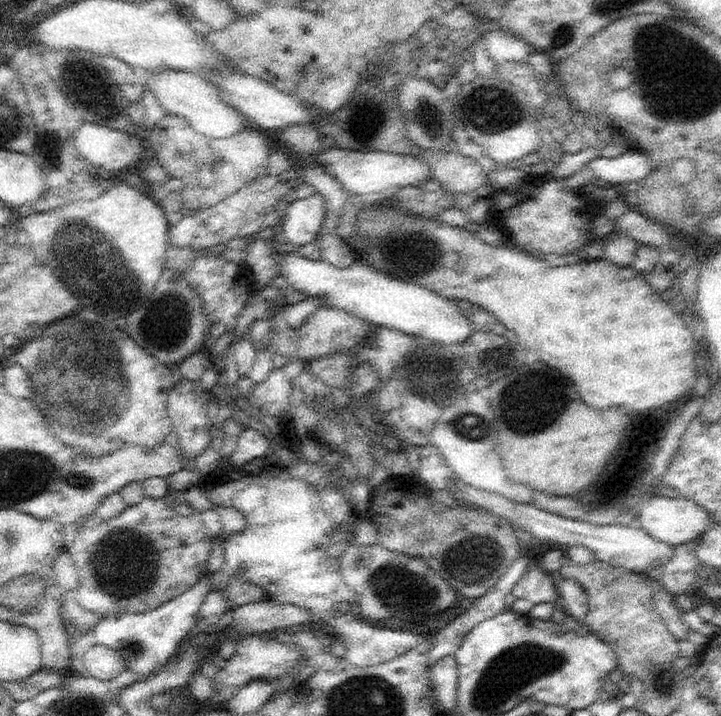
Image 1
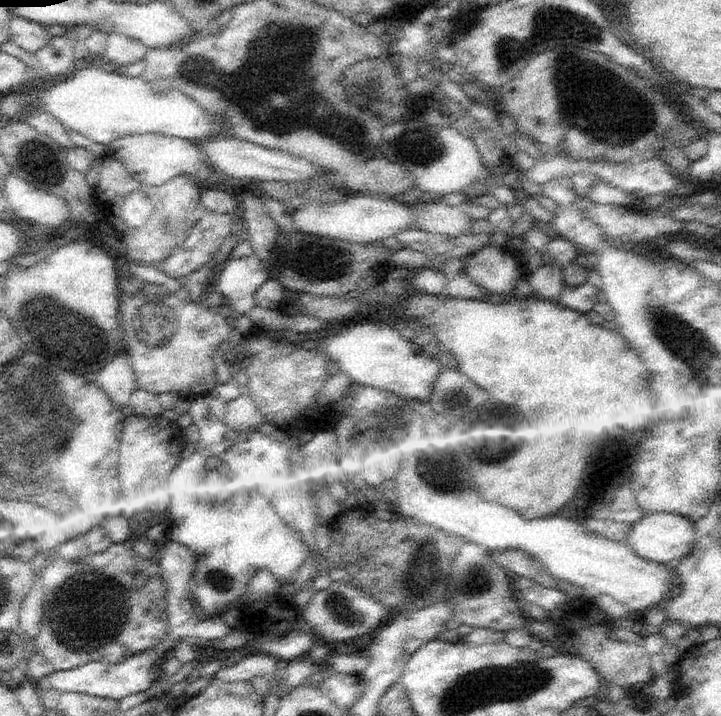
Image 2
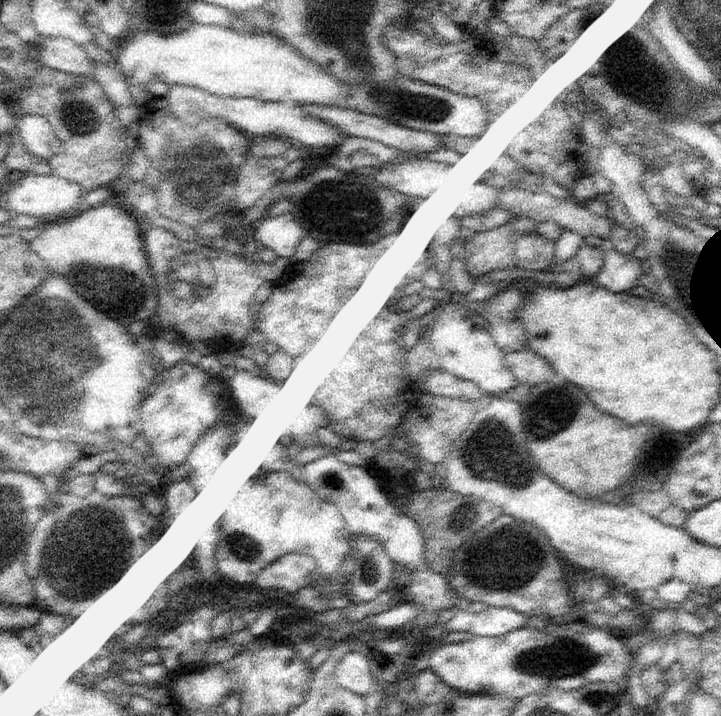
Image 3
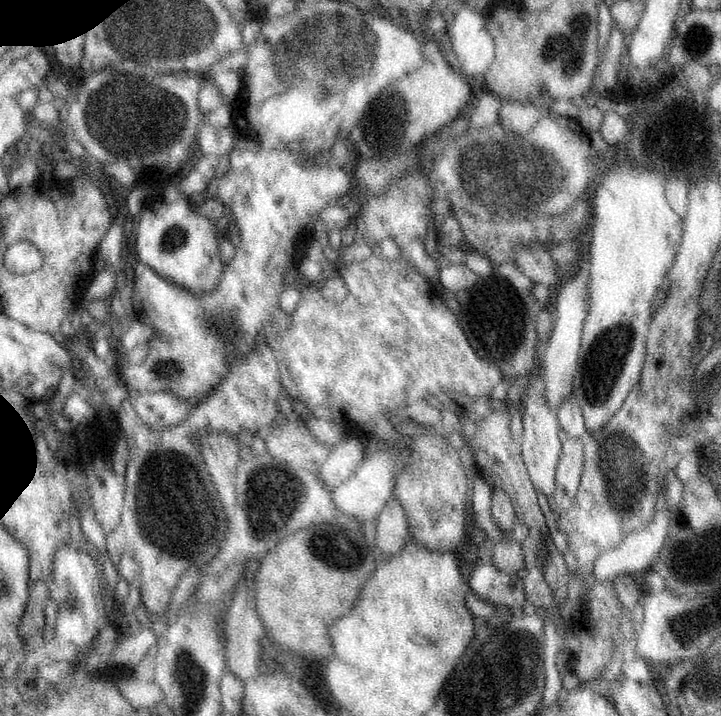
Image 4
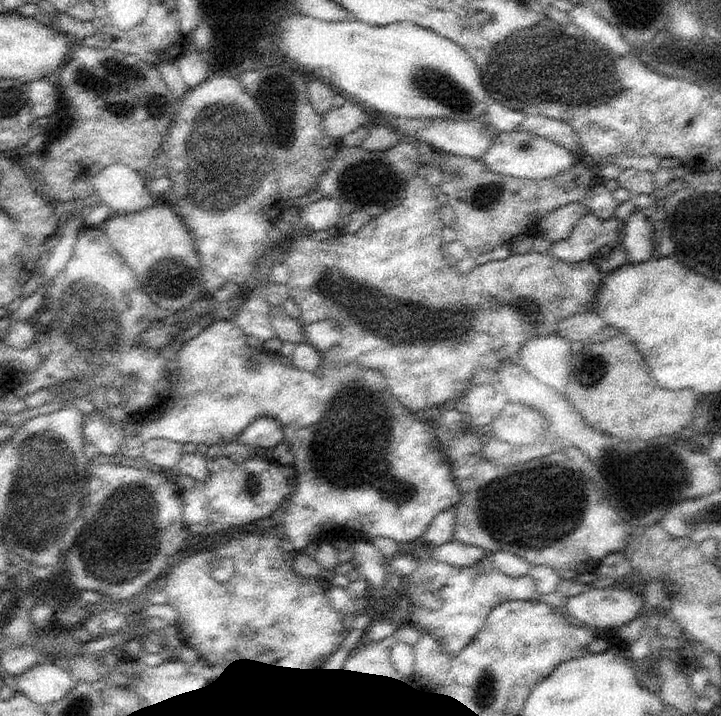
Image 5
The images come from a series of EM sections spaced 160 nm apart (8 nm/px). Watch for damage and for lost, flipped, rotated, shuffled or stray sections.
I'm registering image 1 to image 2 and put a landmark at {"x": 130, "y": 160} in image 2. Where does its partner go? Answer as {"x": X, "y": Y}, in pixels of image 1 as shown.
{"x": 191, "y": 111}

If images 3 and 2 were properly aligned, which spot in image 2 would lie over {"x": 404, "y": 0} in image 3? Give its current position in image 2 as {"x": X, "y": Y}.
{"x": 351, "y": 40}

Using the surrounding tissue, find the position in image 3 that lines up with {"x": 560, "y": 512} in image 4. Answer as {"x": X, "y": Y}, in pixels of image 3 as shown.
{"x": 546, "y": 190}

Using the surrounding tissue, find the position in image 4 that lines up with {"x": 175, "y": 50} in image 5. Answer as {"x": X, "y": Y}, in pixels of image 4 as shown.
{"x": 605, "y": 99}

